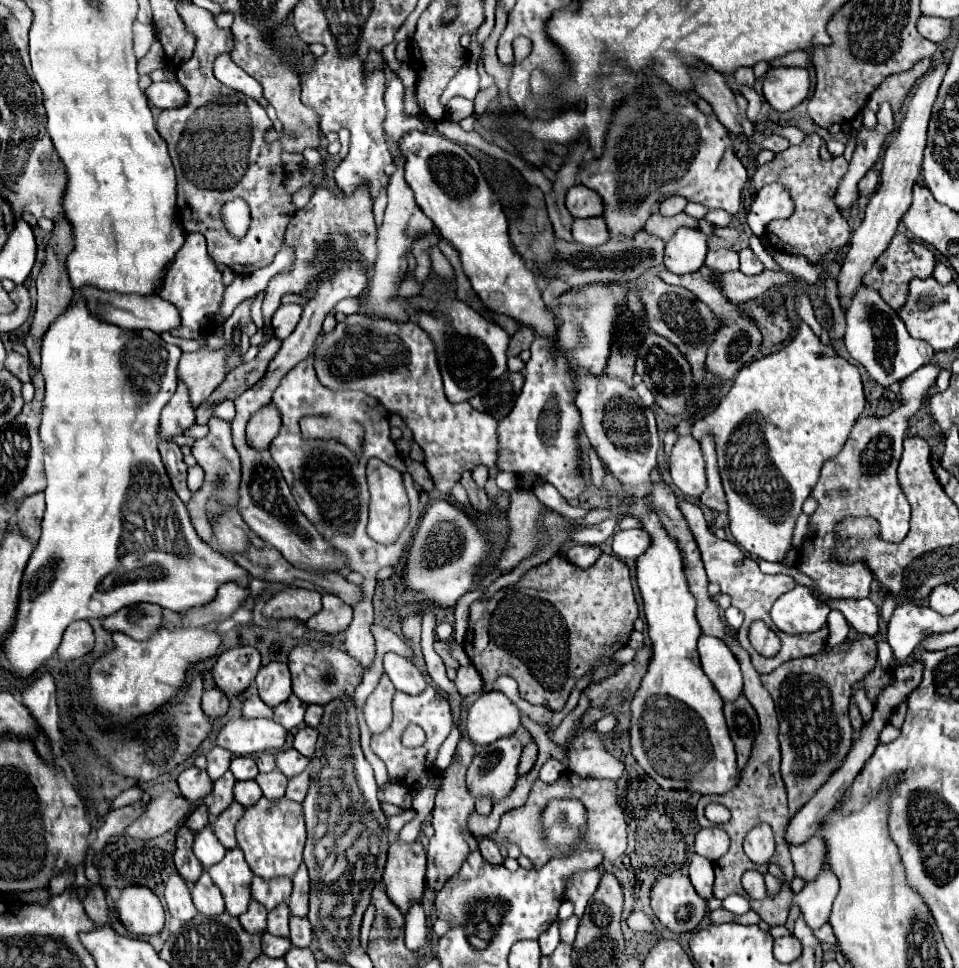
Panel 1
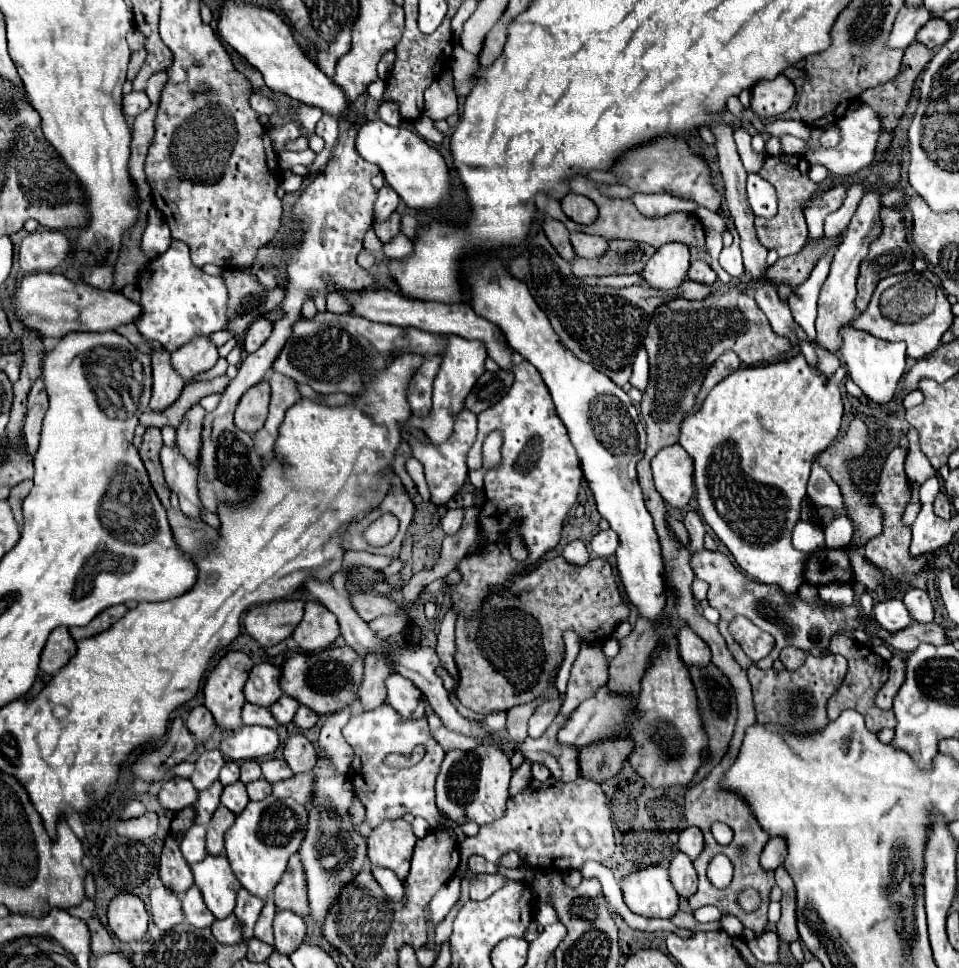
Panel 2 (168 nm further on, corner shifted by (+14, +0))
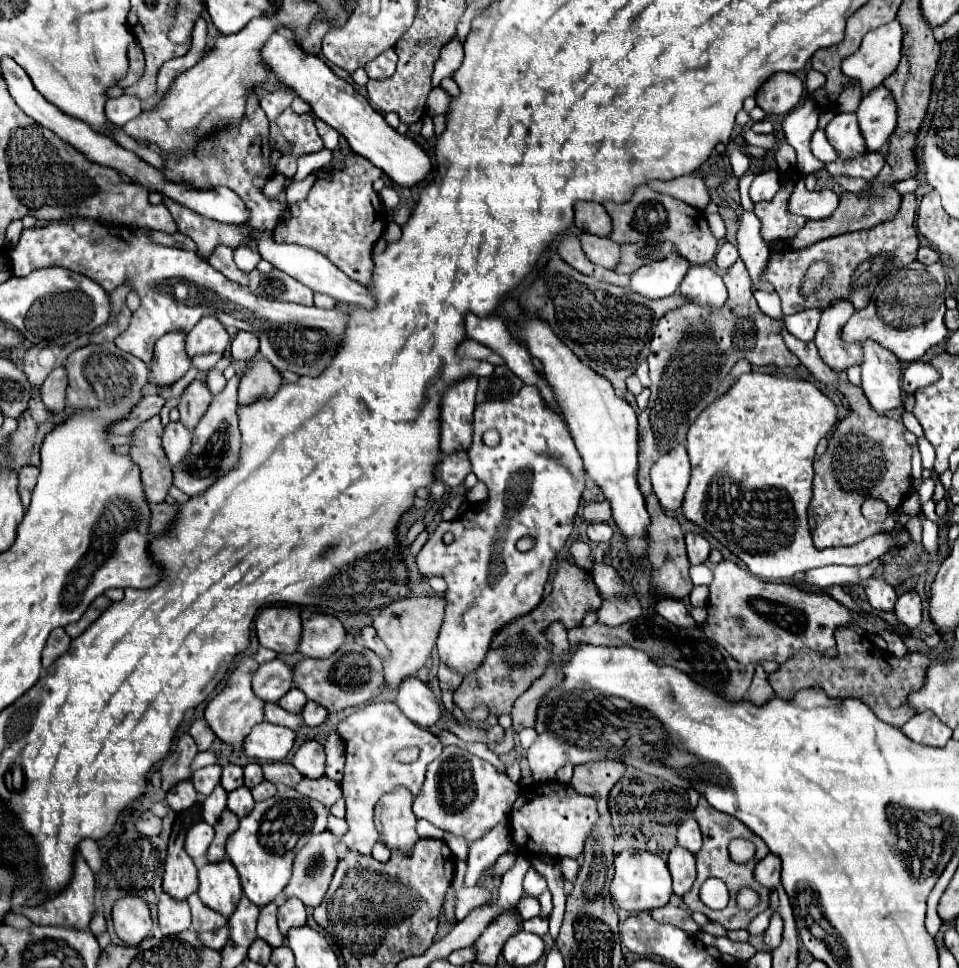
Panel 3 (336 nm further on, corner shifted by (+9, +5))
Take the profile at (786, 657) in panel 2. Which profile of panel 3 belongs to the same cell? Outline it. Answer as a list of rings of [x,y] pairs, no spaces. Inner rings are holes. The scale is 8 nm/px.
[[[835,629],[835,641],[837,641],[837,655],[827,657],[823,653],[815,653],[811,649],[801,649],[795,657],[791,657],[787,663],[779,665],[775,673],[769,673],[767,679],[773,687],[773,691],[789,699],[795,691],[803,687],[819,685],[829,697],[855,697],[861,699],[865,705],[871,707],[871,711],[885,723],[893,727],[901,727],[907,719],[913,717],[915,709],[907,703],[907,695],[911,691],[919,691],[923,687],[925,671],[929,667],[929,657],[921,653],[907,653],[903,659],[895,659],[895,655],[881,651],[867,635],[859,635],[859,631],[853,629]]]

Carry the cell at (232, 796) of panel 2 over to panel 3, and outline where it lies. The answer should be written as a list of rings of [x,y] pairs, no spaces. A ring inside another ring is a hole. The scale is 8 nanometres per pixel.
[[[239,787],[239,789],[235,789],[235,791],[229,793],[227,809],[233,811],[239,819],[245,817],[245,815],[249,815],[251,809],[253,809],[253,805],[255,805],[255,801],[253,801],[251,791],[247,787]]]

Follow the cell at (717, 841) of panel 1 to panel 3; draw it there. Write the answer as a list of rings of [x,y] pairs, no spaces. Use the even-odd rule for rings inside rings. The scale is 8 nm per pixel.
[[[687,819],[679,825],[677,845],[685,847],[691,853],[697,853],[701,849],[701,831],[699,831],[699,823],[695,819]]]

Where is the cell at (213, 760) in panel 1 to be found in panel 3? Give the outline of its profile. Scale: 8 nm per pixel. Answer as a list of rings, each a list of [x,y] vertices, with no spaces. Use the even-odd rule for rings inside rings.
[[[209,765],[209,767],[193,771],[191,783],[193,783],[195,791],[199,793],[199,797],[205,799],[219,785],[219,779],[221,779],[221,767],[219,765]]]

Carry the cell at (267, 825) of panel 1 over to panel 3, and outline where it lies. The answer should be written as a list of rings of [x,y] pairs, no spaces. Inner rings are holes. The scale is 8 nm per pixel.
[[[287,787],[279,789],[275,797],[255,803],[253,811],[241,819],[239,829],[227,839],[227,857],[235,865],[243,895],[251,903],[263,907],[275,901],[279,893],[283,893],[283,887],[291,877],[295,853],[299,847],[303,847],[303,843],[307,843],[311,835],[327,829],[327,817],[329,811],[325,805]]]

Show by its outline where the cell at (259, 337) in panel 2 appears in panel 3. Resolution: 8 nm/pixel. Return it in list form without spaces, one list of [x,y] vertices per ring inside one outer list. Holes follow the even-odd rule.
[[[239,331],[237,337],[231,341],[231,357],[235,361],[249,361],[259,351],[259,339],[255,333]]]

